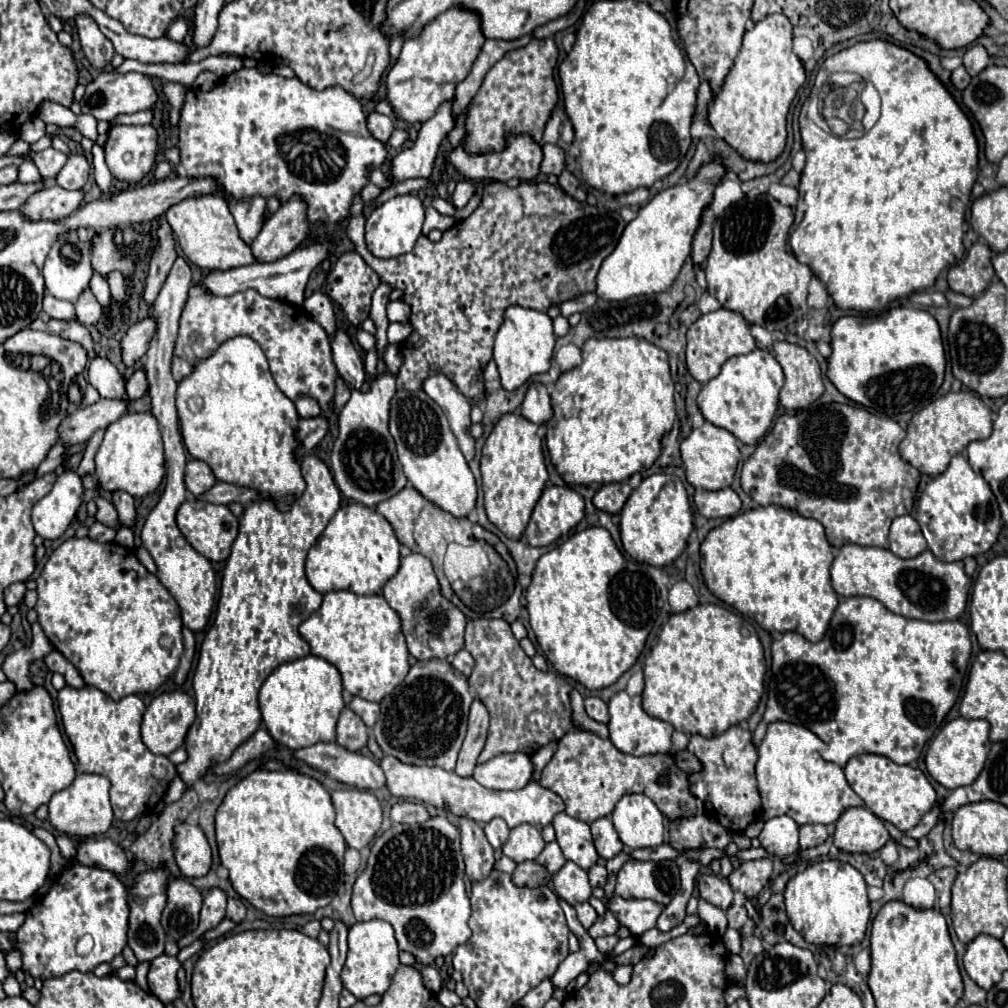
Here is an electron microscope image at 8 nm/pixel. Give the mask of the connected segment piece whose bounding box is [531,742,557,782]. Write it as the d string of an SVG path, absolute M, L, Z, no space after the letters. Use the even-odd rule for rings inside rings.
M551 742L551 744L547 744L547 746L541 748L541 750L537 750L537 752L531 756L531 760L533 760L533 780L535 780L535 782L539 782L541 770L543 770L545 764L551 760L555 748L557 748L557 742Z

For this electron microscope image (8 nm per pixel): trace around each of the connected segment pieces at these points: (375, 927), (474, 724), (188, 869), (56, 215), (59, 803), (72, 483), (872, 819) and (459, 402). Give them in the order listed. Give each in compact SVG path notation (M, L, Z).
M369 920L369 922L357 922L349 928L349 950L347 950L347 962L341 972L343 986L359 1000L371 996L371 994L383 994L391 978L395 976L399 968L399 948L397 940L393 936L393 926L385 924L385 920Z
M473 700L471 704L471 712L469 712L469 726L467 726L467 736L463 740L459 758L457 758L457 766L455 766L455 774L457 776L471 776L477 758L485 746L485 738L487 738L487 726L489 726L489 712L487 708L479 702Z
M181 822L175 828L175 862L185 878L201 878L211 868L211 848L199 826Z
M53 186L29 196L21 212L31 220L61 220L73 214L83 202L83 190L65 190Z
M77 774L77 778L73 780L71 786L67 786L65 790L59 790L53 794L51 802L49 802L49 820L51 824L67 834L67 836L101 836L109 830L111 822L113 822L113 812L111 812L111 804L109 804L109 780L105 776L99 774Z
M73 470L63 472L57 478L53 490L33 506L31 520L35 532L41 538L57 540L69 528L69 522L77 514L81 502L83 502L81 478Z
M847 808L835 826L835 846L841 852L873 854L889 840L883 822L867 808Z
M433 374L431 378L427 378L423 384L423 390L443 408L443 412L449 420L451 432L455 434L455 438L459 442L459 450L463 452L465 460L471 462L475 456L475 438L469 434L471 402L443 374Z

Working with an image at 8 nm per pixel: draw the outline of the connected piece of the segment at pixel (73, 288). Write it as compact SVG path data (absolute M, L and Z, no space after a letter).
M77 232L63 234L53 246L43 266L45 288L49 294L77 302L77 296L85 288L89 288L89 280L93 276L91 268L91 252L89 246L79 242Z

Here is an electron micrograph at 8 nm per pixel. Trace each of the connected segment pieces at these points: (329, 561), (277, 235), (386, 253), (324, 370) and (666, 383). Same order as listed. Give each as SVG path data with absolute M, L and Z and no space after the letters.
M349 502L331 518L315 546L309 550L305 574L309 584L325 594L331 590L349 590L353 594L379 594L389 578L399 570L399 540L391 524L373 508Z
M291 198L269 220L265 220L261 232L251 242L255 262L279 260L305 242L309 234L305 208L303 200Z
M415 194L397 196L385 202L367 218L367 224L365 224L365 242L369 252L377 258L393 258L393 256L411 252L417 238L421 236L423 220L425 220L425 208Z
M193 284L183 308L175 354L195 366L209 358L225 340L235 336L251 336L261 346L269 360L271 374L287 398L295 402L299 396L311 396L319 402L321 410L329 408L339 374L331 360L327 332L313 322L303 308L265 298L257 290L245 290L223 298L209 294L199 284Z
M589 338L585 344L583 344L583 362L579 366L575 366L573 370L569 372L563 372L559 376L559 380L555 382L555 388L551 392L551 404L553 404L553 418L547 422L547 432L545 435L545 441L547 450L549 450L549 456L551 456L551 462L555 464L557 472L561 474L561 478L567 482L567 484L611 484L611 482L623 482L627 480L631 474L643 470L643 468L649 468L657 456L661 454L661 438L671 430L674 420L676 418L675 401L674 401L674 382L671 380L671 374L669 374L669 362L667 362L667 352L657 348L655 344L643 340L643 338Z

